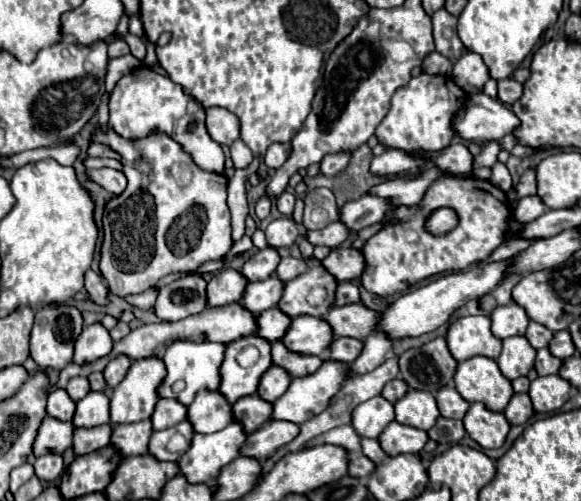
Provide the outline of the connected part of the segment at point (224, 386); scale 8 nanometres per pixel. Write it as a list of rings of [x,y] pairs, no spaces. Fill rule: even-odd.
[[[253,334],[253,336],[245,336],[241,340],[235,340],[233,344],[227,346],[227,354],[225,354],[225,364],[221,366],[221,386],[219,390],[229,398],[229,402],[237,402],[239,398],[243,396],[249,396],[249,394],[255,394],[257,392],[257,386],[259,386],[259,380],[261,376],[267,372],[267,368],[273,364],[271,360],[271,348],[269,348],[269,340]],[[245,346],[257,346],[261,356],[259,360],[249,366],[249,368],[243,368],[237,364],[237,354],[245,348]]]

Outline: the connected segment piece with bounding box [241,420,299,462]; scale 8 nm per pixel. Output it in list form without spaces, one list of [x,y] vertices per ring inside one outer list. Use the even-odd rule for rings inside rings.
[[[269,420],[265,428],[249,434],[247,442],[241,448],[241,456],[253,456],[259,462],[273,456],[275,450],[291,442],[299,434],[299,426],[287,420]]]

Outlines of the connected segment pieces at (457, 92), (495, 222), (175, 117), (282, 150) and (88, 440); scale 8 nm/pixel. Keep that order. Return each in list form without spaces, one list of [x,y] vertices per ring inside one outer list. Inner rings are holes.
[[[423,72],[421,76],[411,78],[411,82],[405,88],[399,88],[393,94],[391,110],[377,126],[375,136],[379,144],[387,148],[401,148],[407,152],[443,150],[453,140],[451,120],[455,112],[461,108],[461,104],[465,102],[465,96],[467,94],[449,76],[431,76]]]
[[[445,176],[431,184],[427,194],[423,196],[421,208],[401,206],[389,214],[407,216],[407,218],[397,226],[383,228],[363,246],[363,256],[367,266],[361,276],[361,284],[377,296],[403,292],[409,286],[433,274],[451,272],[451,270],[459,272],[475,262],[489,258],[491,252],[505,240],[503,230],[505,230],[505,216],[509,216],[509,202],[505,192],[487,180]],[[439,208],[453,208],[459,222],[451,232],[443,236],[433,236],[431,232],[425,230],[425,220],[433,210]]]
[[[139,66],[117,82],[109,100],[109,124],[121,138],[127,140],[147,138],[155,132],[167,134],[193,158],[201,170],[221,174],[225,168],[225,156],[221,146],[209,136],[205,128],[205,108],[201,106],[199,112],[199,106],[201,104],[191,94],[185,94],[183,88],[171,78],[157,74],[147,66]]]
[[[273,144],[273,148],[269,148],[269,152],[265,154],[265,164],[269,168],[281,168],[283,162],[289,158],[291,154],[291,144]]]
[[[101,424],[101,426],[95,426],[95,428],[77,428],[73,448],[75,448],[77,456],[89,454],[89,452],[109,444],[111,434],[113,434],[113,424]]]

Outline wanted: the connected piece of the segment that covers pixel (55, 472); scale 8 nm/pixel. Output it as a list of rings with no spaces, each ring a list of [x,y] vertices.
[[[45,454],[45,456],[39,456],[33,466],[35,466],[35,474],[41,480],[47,480],[47,482],[57,480],[63,474],[63,468],[65,468],[61,454]]]

